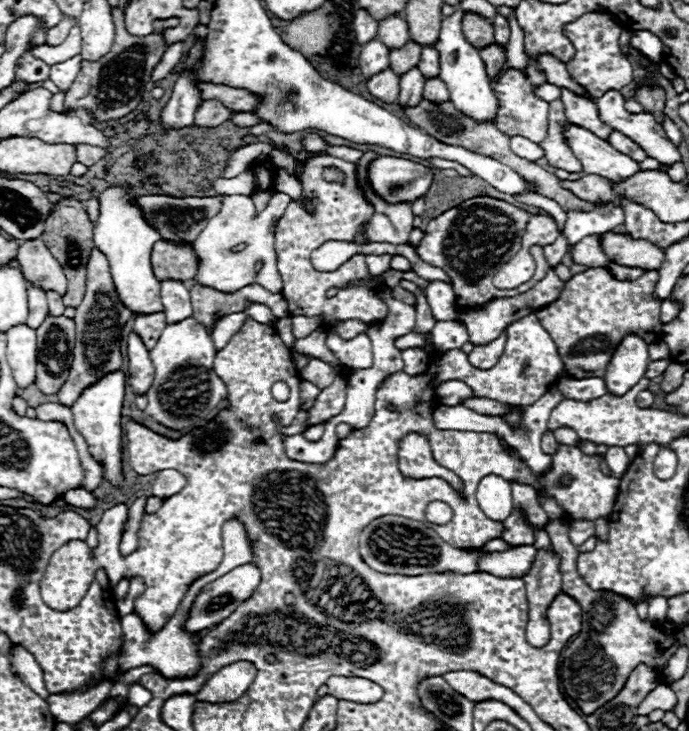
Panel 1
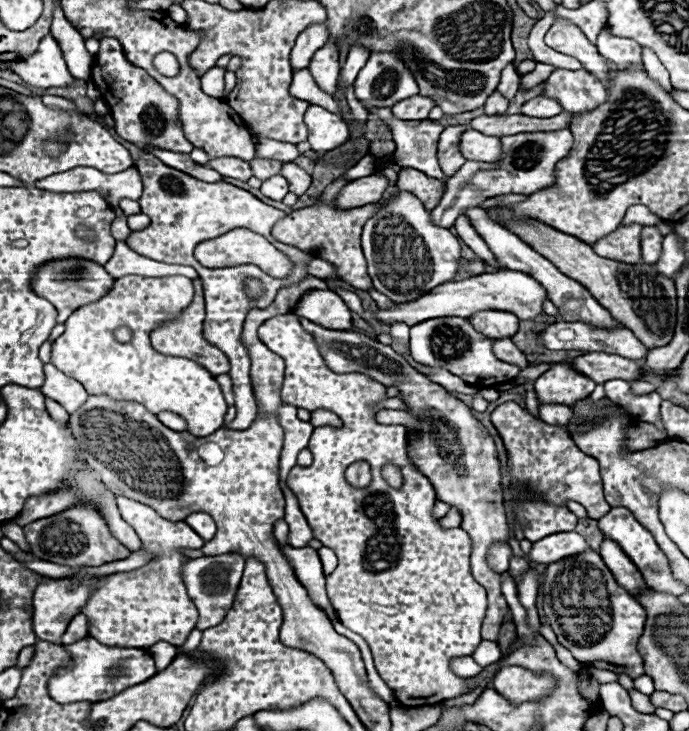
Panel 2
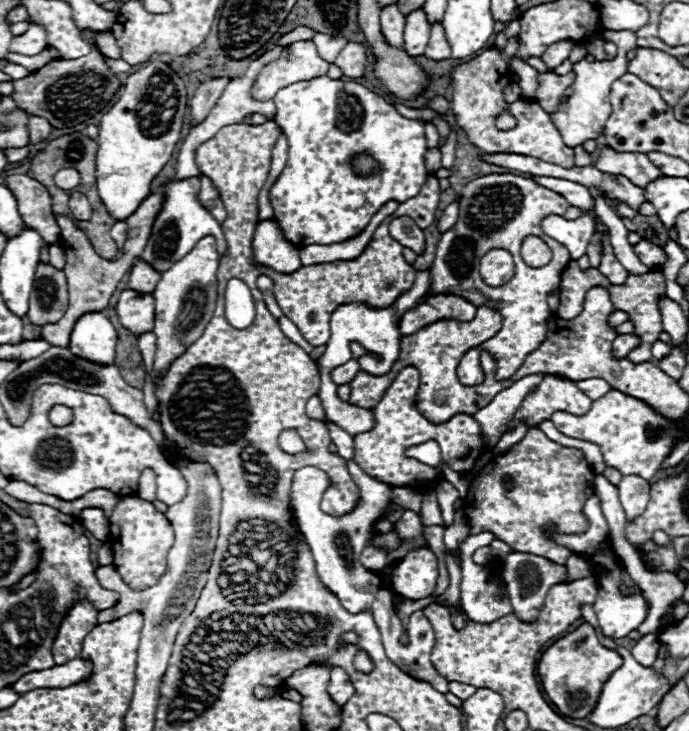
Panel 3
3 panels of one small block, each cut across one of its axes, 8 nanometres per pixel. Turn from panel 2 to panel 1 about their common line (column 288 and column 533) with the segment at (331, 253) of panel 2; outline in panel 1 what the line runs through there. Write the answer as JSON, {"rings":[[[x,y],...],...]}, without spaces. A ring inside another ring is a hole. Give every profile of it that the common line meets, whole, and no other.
{"rings":[[[532,214],[530,222],[526,224],[526,230],[522,234],[522,248],[530,250],[530,246],[548,246],[560,236],[560,230],[556,222],[550,216]]]}

